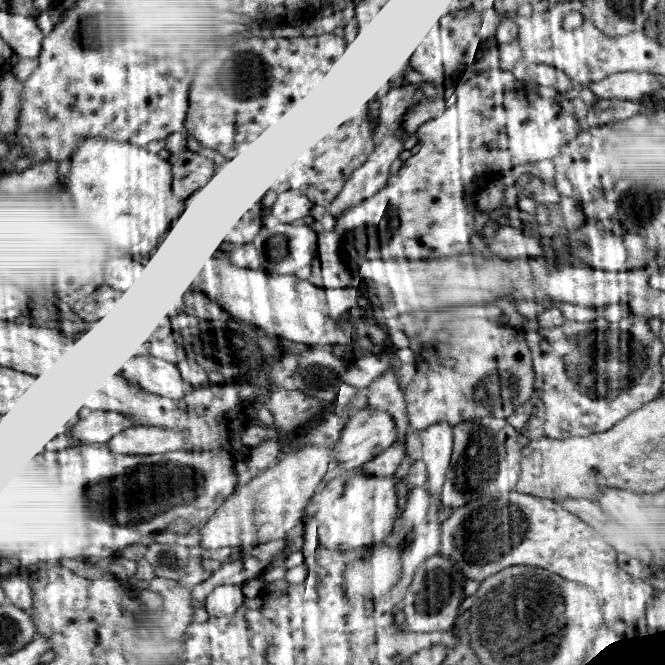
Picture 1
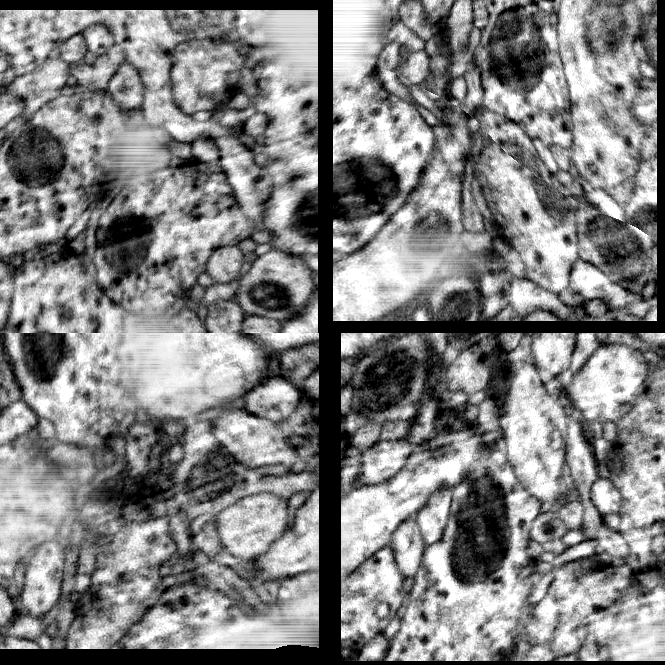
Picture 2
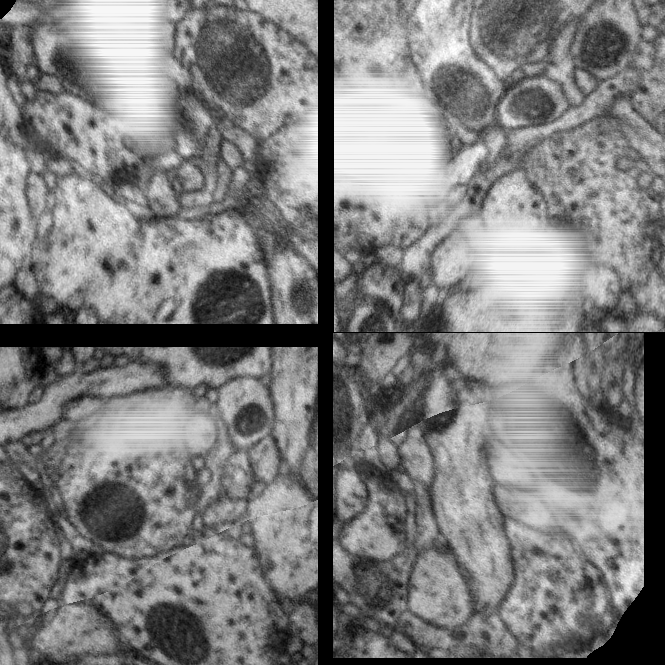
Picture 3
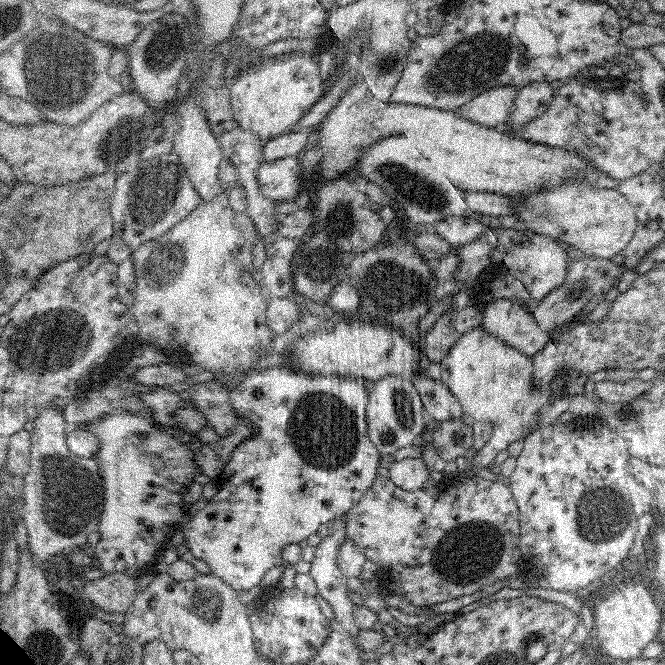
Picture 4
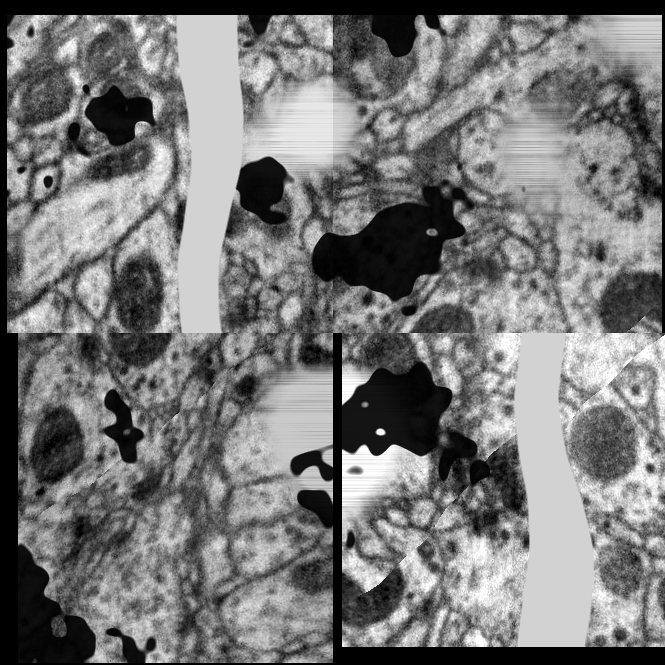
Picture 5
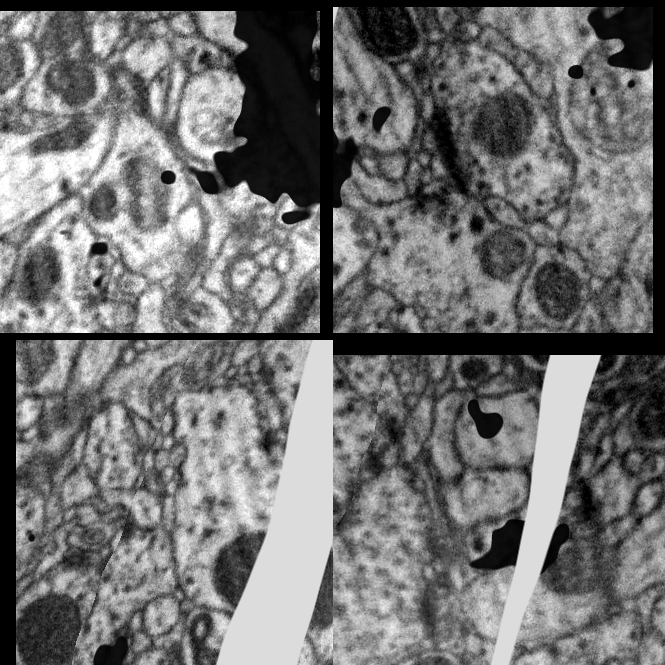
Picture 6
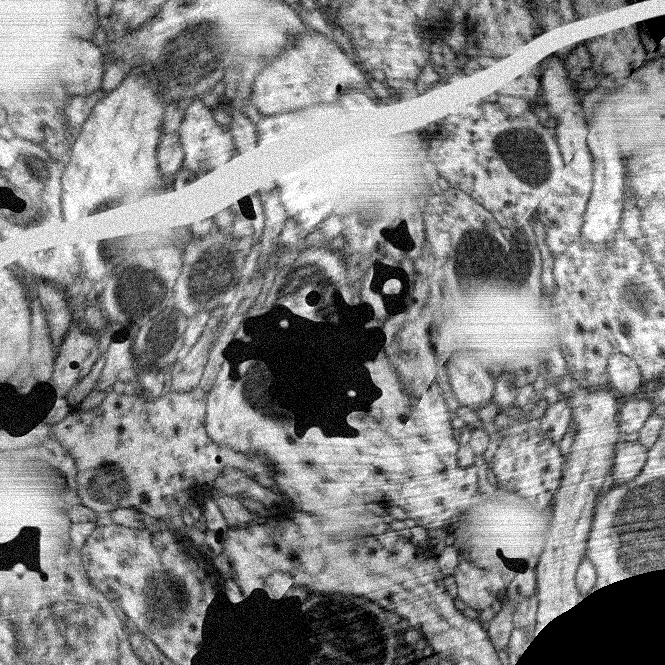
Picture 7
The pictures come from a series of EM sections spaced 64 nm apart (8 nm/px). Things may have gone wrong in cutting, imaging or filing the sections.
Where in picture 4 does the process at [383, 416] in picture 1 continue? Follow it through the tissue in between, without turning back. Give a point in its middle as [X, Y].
[280, 178]

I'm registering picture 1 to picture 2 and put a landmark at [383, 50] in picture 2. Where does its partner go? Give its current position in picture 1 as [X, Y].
[518, 204]

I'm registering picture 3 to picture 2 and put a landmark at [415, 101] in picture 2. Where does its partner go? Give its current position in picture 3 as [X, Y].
[191, 213]

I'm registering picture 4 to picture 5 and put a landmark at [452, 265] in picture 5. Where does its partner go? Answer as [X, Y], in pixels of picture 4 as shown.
[405, 605]

